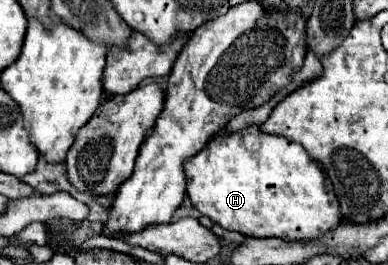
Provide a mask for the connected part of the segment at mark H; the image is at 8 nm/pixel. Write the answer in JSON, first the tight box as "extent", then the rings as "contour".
{"extent":[184,125,342,241],"contour":[[[250,125],[242,131],[234,131],[234,133],[228,133],[228,131],[220,131],[216,137],[212,137],[212,141],[208,141],[208,145],[196,153],[194,157],[190,157],[188,161],[184,161],[184,171],[186,171],[186,181],[188,181],[188,187],[186,187],[186,193],[192,201],[192,205],[206,217],[210,217],[214,223],[218,223],[220,227],[228,229],[228,231],[238,231],[246,237],[278,237],[278,239],[286,239],[286,241],[312,241],[312,239],[318,239],[322,237],[324,233],[336,229],[342,221],[340,217],[340,205],[334,197],[334,191],[332,191],[332,185],[330,181],[324,177],[322,169],[318,167],[316,161],[312,161],[306,153],[306,149],[300,145],[300,143],[294,143],[294,141],[288,141],[286,137],[280,137],[280,135],[268,135],[268,133],[262,133],[260,127],[256,125]]]}

